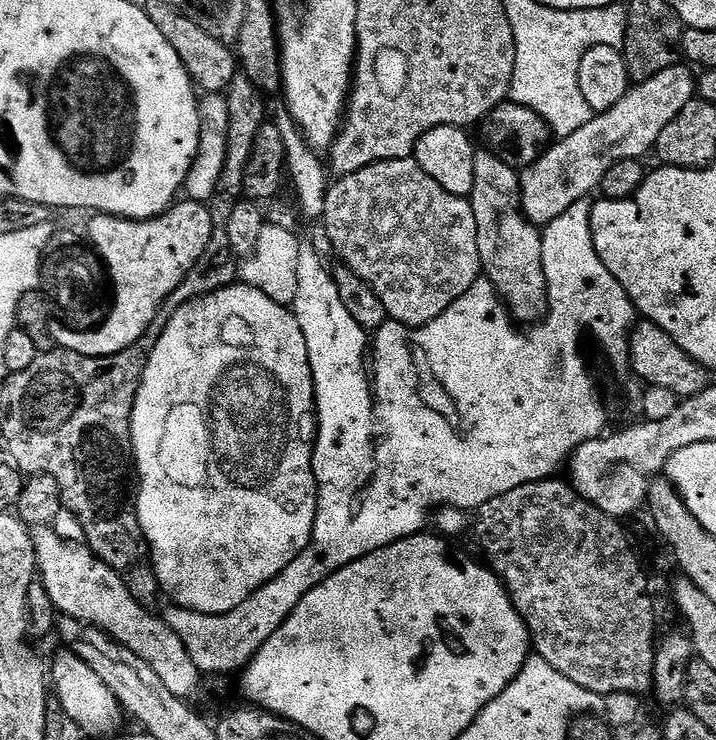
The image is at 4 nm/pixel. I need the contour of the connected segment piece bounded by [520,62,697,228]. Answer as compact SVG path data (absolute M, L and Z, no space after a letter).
M677 62L674 66L670 66L666 70L662 70L658 74L654 74L654 78L646 78L646 82L629 87L628 93L624 95L622 102L618 102L618 106L610 106L610 110L595 113L592 120L590 122L586 122L586 126L582 126L582 130L574 130L574 134L559 137L555 143L545 148L544 153L540 155L534 163L530 165L530 167L521 171L520 204L524 208L524 217L526 217L526 219L532 224L542 228L545 224L552 222L554 218L558 218L558 215L562 214L563 211L568 210L575 202L591 197L593 195L591 192L595 193L597 189L599 189L602 178L606 178L606 170L610 170L610 166L614 166L614 162L622 162L623 160L640 160L641 158L644 158L644 155L646 155L647 152L649 155L649 153L651 153L656 147L658 134L662 134L662 130L666 130L666 126L670 126L670 122L674 122L674 118L678 118L678 114L682 114L682 106L686 106L697 95L697 77L694 75L694 72L692 76L691 71L693 72L691 67Z

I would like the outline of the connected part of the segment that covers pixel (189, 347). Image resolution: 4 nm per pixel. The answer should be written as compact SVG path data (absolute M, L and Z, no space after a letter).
M237 282L229 288L211 292L209 296L199 296L186 302L169 315L166 330L162 330L162 338L158 338L146 362L146 370L134 398L132 455L138 477L138 522L142 526L144 543L150 549L150 563L156 571L161 593L165 597L168 595L175 607L211 616L226 614L242 606L246 598L282 574L282 570L286 570L286 566L306 550L316 521L316 475L312 469L312 449L317 427L316 391L310 370L310 354L306 350L306 334L302 334L302 326L298 326L298 318L291 307L266 298L262 290Z

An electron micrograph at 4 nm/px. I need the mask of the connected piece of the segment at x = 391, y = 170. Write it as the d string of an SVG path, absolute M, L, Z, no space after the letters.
M414 158L379 160L376 164L366 166L354 174L339 177L329 187L326 194L326 210L322 217L323 224L324 232L328 235L333 250L344 259L341 260L343 267L349 268L354 274L358 274L358 278L362 278L362 282L366 282L366 286L370 286L374 290L374 294L378 294L378 298L382 298L382 306L386 310L389 321L403 324L406 328L421 328L430 322L434 322L434 318L438 318L438 314L445 312L455 300L462 298L462 294L466 294L466 290L470 290L470 286L474 286L476 280L481 279L482 269L480 255L478 254L478 222L474 222L471 199L450 194L450 190L442 190L442 186L438 186L438 182L434 182L434 178L430 178L430 174L426 174L426 170L422 170L422 166L418 166L418 162Z

